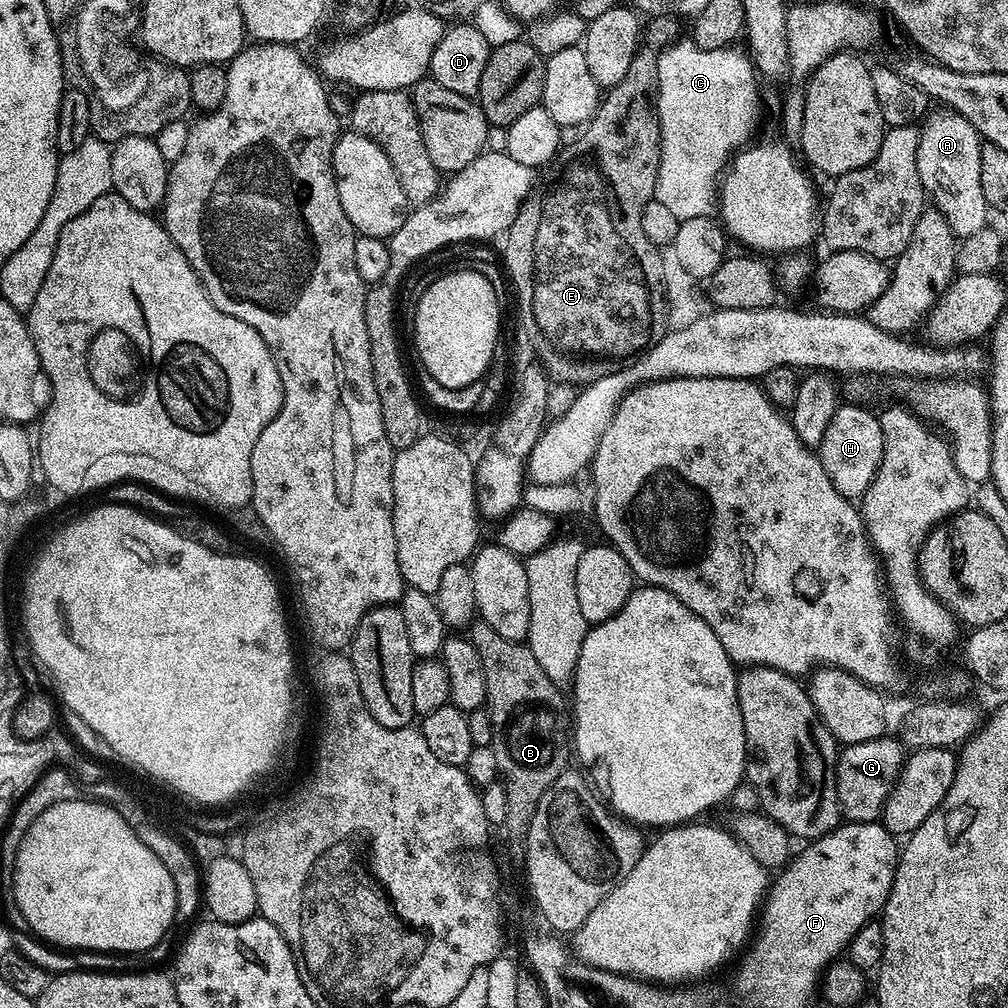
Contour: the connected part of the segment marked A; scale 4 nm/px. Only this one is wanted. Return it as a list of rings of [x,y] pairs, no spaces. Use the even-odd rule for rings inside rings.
[[[936,110],[923,121],[920,128],[918,158],[918,178],[927,199],[934,203],[935,211],[946,218],[952,233],[957,238],[978,234],[989,223],[990,209],[986,194],[982,194],[982,138],[962,118],[962,114],[951,110]]]

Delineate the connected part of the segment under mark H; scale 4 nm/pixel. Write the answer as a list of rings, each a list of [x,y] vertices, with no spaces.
[[[844,402],[830,418],[822,438],[818,455],[834,490],[853,502],[859,501],[864,492],[874,482],[878,474],[878,466],[882,462],[884,443],[882,442],[882,426],[880,417],[874,411],[867,412],[864,406],[856,402]]]

